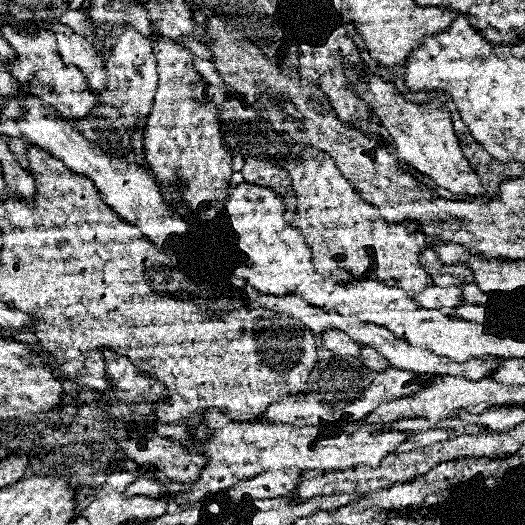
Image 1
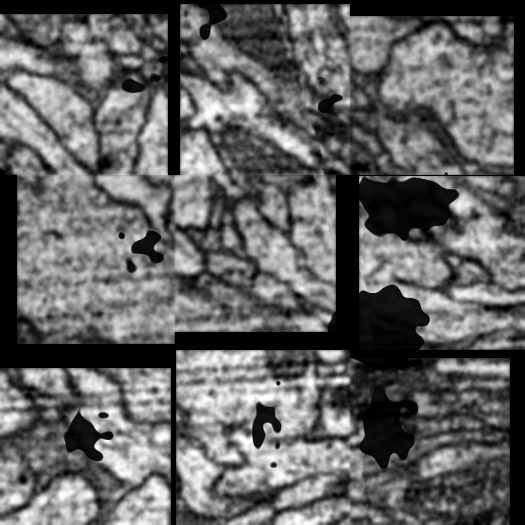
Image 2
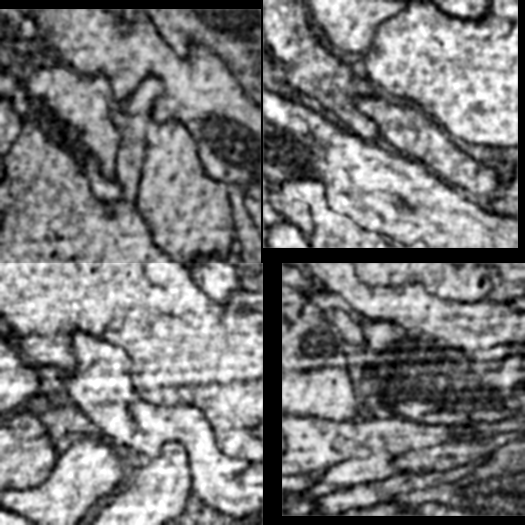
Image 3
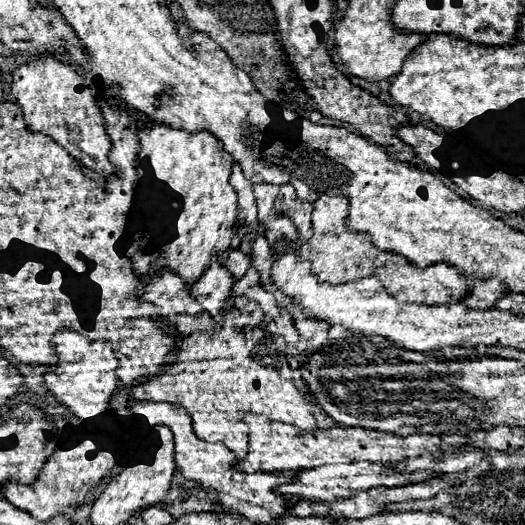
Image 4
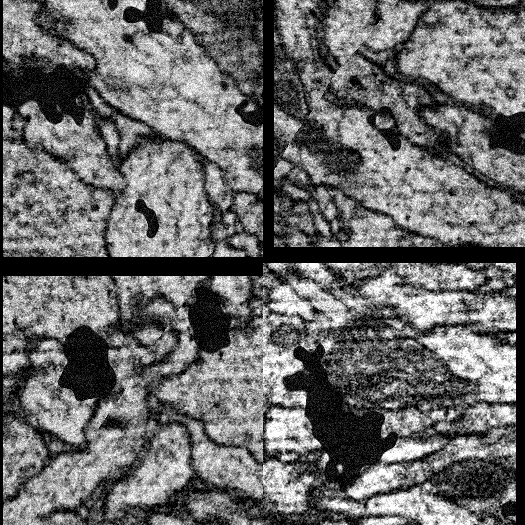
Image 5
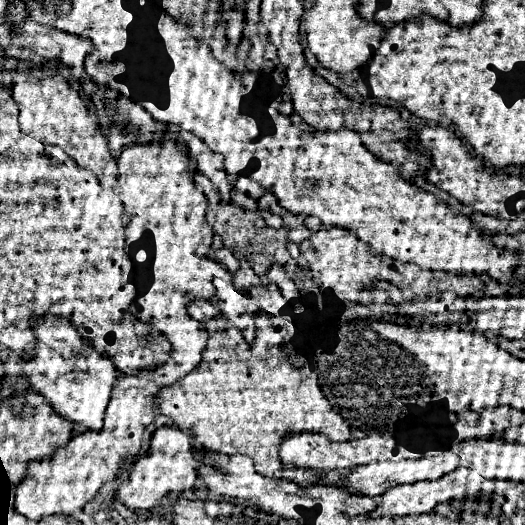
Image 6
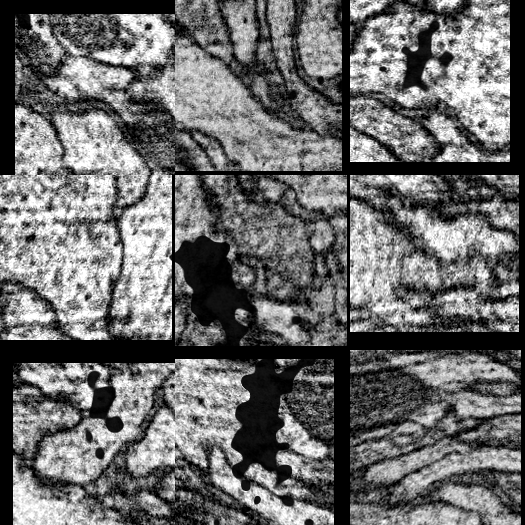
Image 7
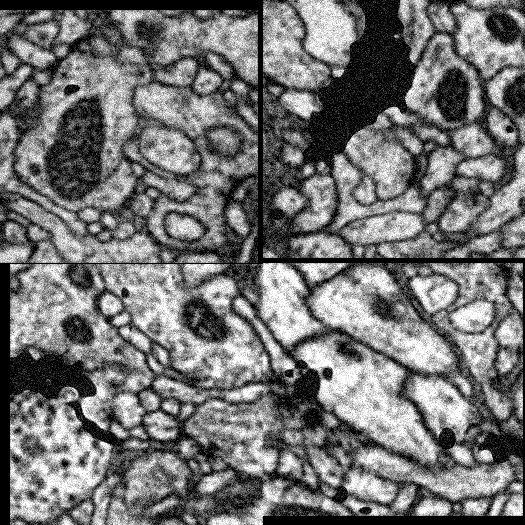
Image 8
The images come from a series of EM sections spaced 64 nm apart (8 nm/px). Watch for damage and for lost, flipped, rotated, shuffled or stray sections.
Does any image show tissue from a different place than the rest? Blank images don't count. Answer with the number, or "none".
8

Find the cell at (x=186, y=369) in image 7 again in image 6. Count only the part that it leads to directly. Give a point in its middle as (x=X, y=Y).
(x=234, y=403)

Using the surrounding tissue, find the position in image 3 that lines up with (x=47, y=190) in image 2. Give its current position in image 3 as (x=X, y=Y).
(x=39, y=198)

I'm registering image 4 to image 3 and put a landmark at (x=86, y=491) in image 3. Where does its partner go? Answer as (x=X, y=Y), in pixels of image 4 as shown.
(x=79, y=485)

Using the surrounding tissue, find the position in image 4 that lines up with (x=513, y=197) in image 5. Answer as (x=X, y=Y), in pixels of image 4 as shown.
(x=495, y=218)

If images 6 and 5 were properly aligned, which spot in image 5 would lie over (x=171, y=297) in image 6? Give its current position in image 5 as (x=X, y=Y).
(x=152, y=313)

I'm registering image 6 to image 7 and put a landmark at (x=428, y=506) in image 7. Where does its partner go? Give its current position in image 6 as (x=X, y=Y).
(x=436, y=519)

